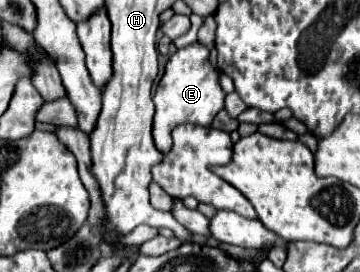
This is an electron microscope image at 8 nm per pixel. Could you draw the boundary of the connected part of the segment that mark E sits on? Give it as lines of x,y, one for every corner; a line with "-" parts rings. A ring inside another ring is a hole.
199,43
179,49
171,55
165,67
165,75
157,85
153,95
155,117
153,117
153,139
155,147
161,153
171,151
171,131
179,123
195,123
195,125
211,125
213,117
223,109
223,89
217,81
219,73
209,65
209,51

